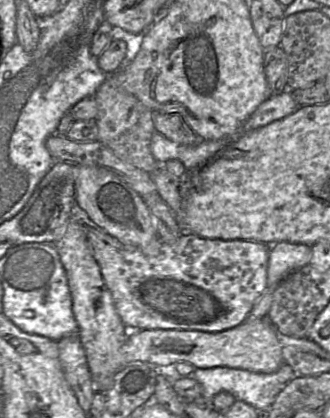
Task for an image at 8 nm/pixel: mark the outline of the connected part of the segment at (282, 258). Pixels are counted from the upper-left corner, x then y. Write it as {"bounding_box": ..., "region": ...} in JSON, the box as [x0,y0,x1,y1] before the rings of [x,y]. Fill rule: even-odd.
{"bounding_box":[267,243,311,287],"region":[[[276,243],[269,252],[267,287],[278,285],[293,271],[310,264],[311,254],[311,246],[303,243]]]}

